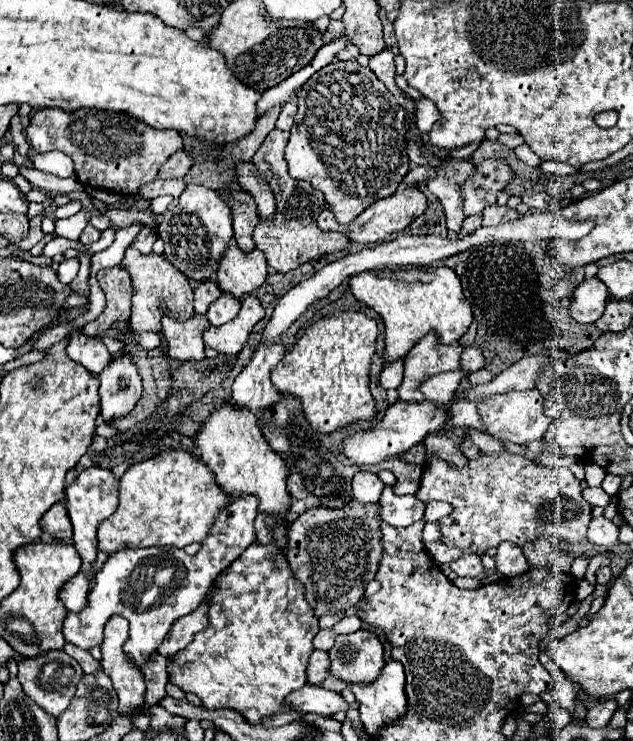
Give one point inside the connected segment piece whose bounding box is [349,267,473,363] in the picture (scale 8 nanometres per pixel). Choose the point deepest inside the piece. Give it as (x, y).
(410, 310)

